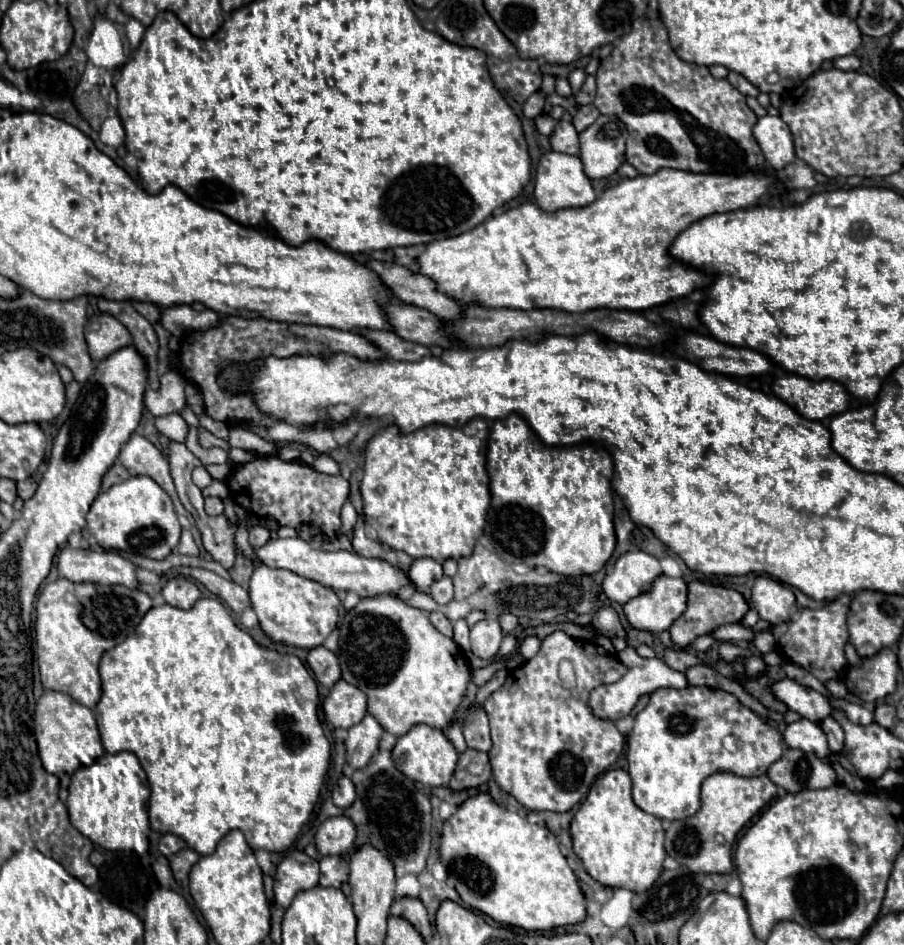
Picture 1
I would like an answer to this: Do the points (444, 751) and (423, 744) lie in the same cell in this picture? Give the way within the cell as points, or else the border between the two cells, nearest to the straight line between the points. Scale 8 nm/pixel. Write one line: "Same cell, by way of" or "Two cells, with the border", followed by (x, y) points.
Same cell, by way of (436, 745)

